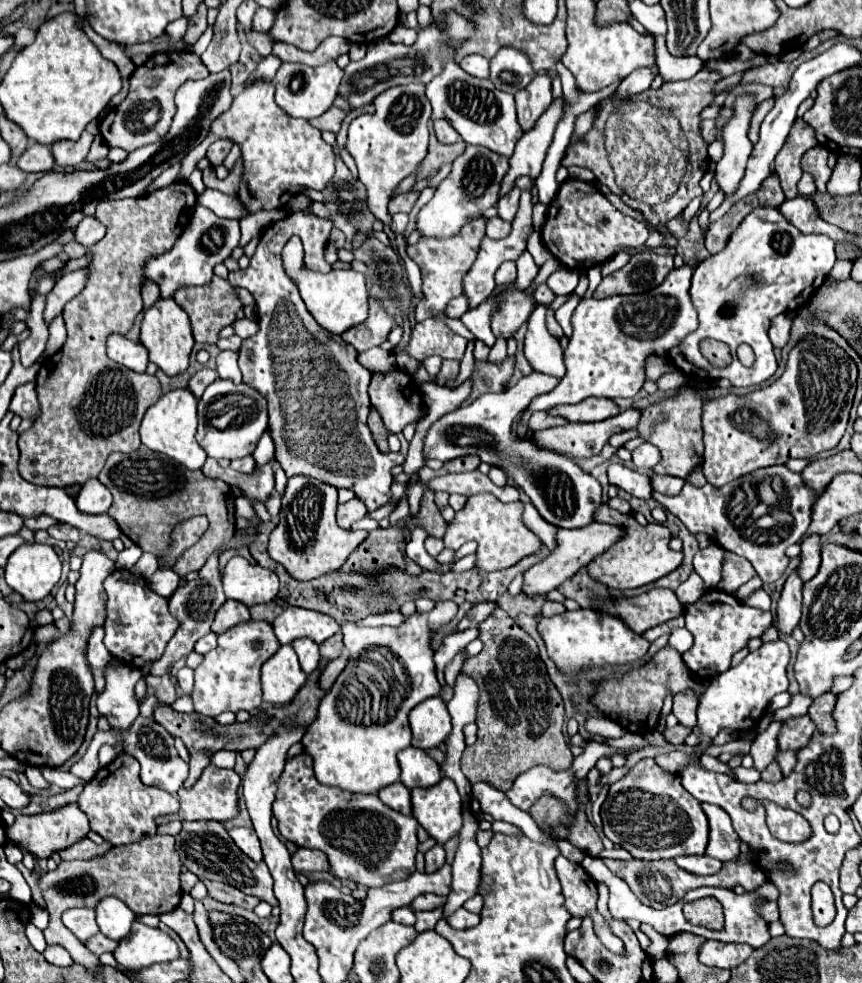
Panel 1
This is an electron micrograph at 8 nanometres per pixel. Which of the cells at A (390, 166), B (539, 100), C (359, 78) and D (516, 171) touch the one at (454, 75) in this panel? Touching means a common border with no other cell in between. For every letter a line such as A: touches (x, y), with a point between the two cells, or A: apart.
A: touches (428, 101)
B: touches (516, 114)
C: touches (440, 72)
D: touches (515, 144)

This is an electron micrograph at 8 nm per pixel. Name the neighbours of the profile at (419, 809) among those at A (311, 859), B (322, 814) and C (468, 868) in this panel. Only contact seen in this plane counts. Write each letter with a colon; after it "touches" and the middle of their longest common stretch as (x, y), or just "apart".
A: apart
B: touches (415, 819)
C: touches (462, 820)

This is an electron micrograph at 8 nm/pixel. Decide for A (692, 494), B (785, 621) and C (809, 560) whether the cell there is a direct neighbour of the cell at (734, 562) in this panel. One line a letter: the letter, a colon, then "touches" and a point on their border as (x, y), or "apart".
A: touches (745, 558)
B: apart
C: apart

